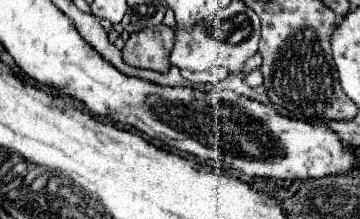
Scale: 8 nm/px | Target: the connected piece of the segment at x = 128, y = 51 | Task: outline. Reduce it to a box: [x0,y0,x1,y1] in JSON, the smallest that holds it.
[123,25,175,71]

